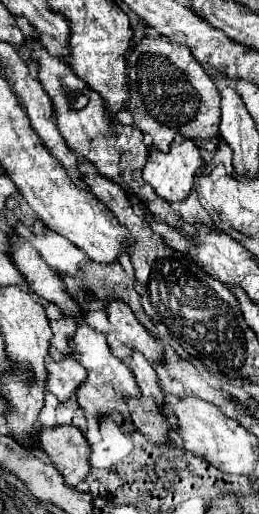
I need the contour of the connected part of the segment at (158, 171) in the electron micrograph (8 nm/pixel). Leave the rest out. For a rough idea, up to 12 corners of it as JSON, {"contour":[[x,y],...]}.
{"contour":[[178,135],[150,147],[142,177],[162,199],[182,201],[204,161]]}

